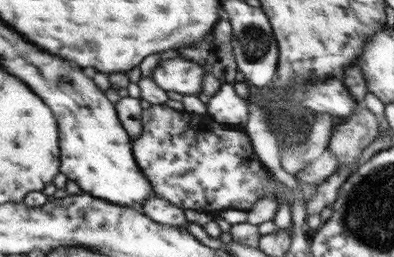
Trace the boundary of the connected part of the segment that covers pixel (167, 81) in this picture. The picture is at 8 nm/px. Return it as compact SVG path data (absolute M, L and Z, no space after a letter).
M187 57L162 60L153 78L159 86L169 92L187 95L201 95L207 76L207 67Z

